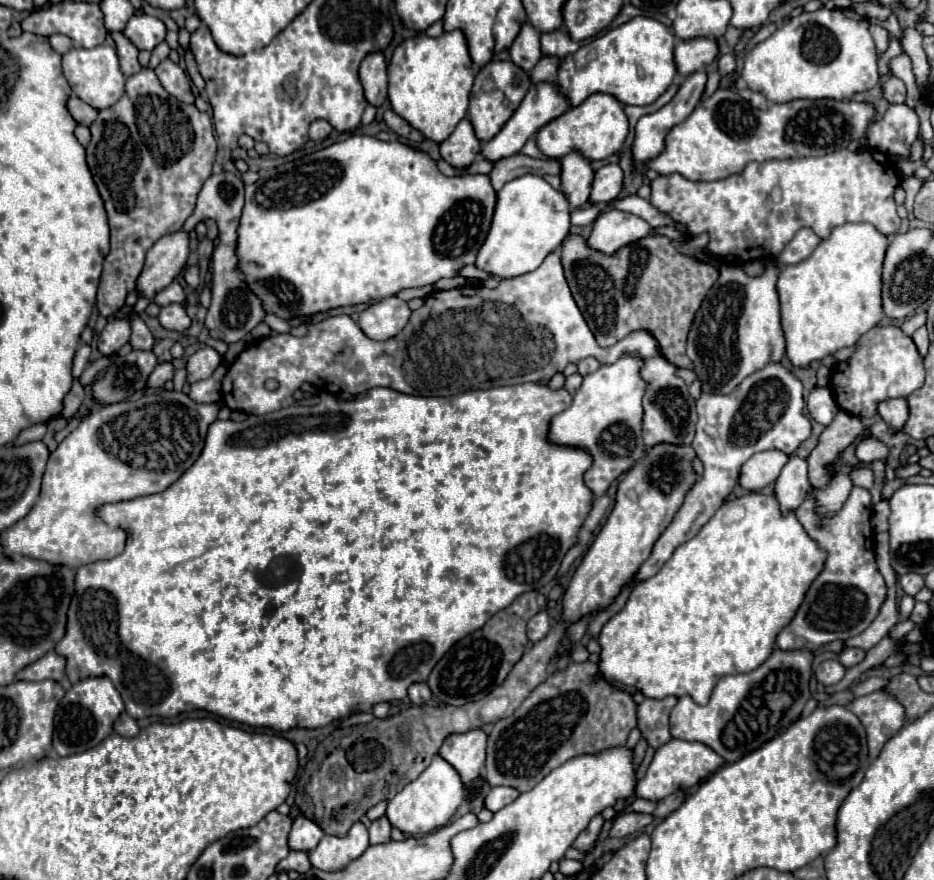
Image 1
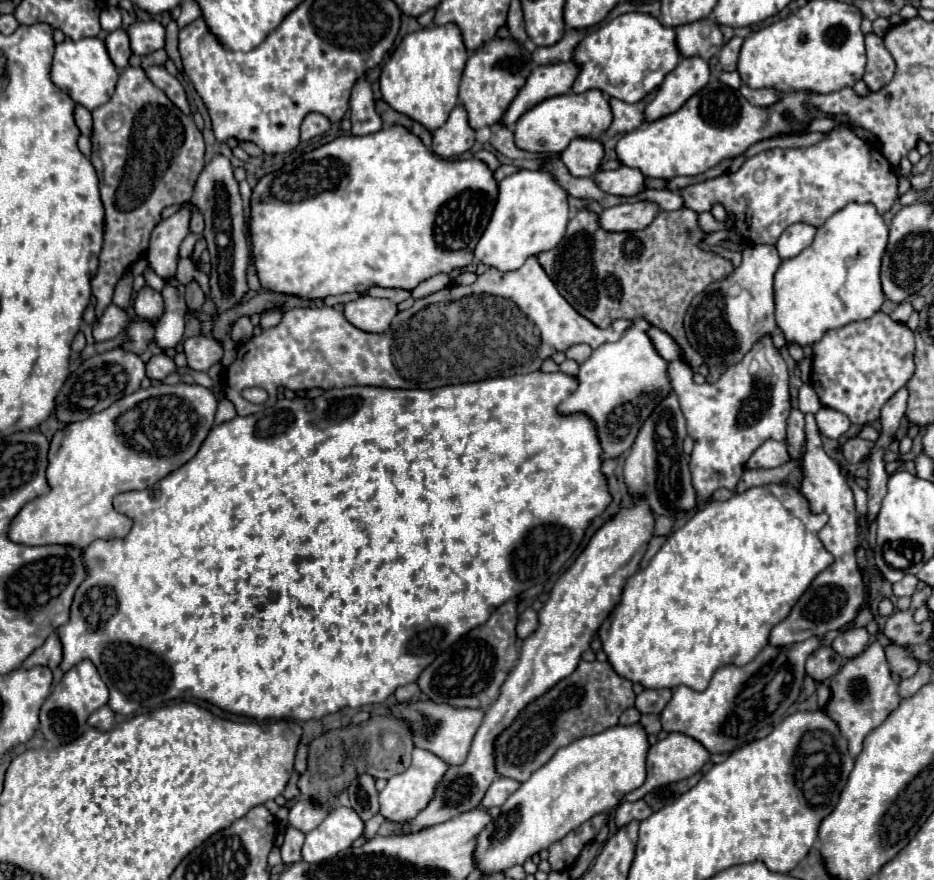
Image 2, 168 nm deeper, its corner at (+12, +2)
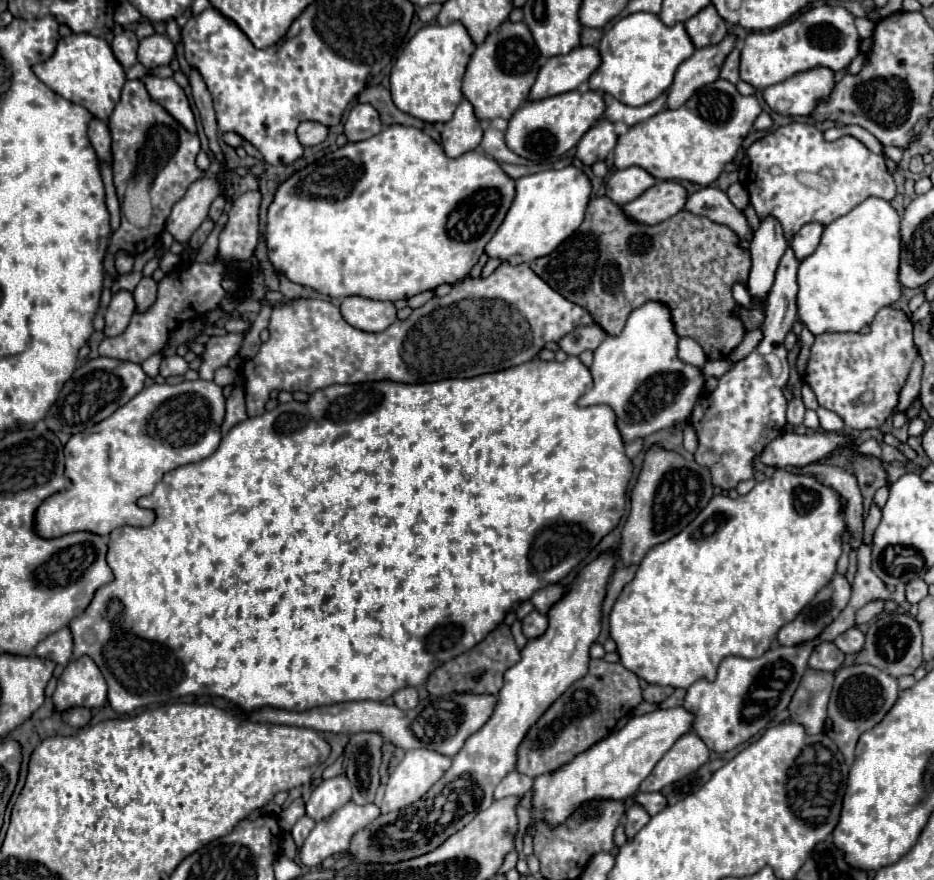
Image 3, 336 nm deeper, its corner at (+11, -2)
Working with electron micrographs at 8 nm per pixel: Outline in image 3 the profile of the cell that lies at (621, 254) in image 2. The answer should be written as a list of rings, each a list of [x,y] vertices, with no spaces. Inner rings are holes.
[[[603,196],[591,200],[581,226],[563,244],[559,244],[555,252],[537,258],[531,268],[561,296],[585,308],[593,320],[611,336],[621,334],[629,314],[637,306],[643,306],[645,302],[661,302],[671,312],[671,322],[677,336],[687,336],[699,342],[709,360],[723,360],[745,336],[743,324],[731,316],[735,308],[731,286],[735,282],[747,282],[751,256],[749,250],[737,246],[737,240],[739,236],[729,226],[711,222],[705,216],[695,216],[685,210],[661,224],[639,226],[629,222],[617,204]]]

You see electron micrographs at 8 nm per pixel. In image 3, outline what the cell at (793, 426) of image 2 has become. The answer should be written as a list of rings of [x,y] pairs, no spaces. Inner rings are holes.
[[[793,398],[789,402],[789,408],[787,408],[787,422],[789,426],[797,428],[803,424],[803,414],[805,414],[805,406],[803,406],[803,400],[801,398]]]

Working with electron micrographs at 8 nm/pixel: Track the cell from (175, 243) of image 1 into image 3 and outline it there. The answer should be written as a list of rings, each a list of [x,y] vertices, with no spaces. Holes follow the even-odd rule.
[[[201,178],[193,182],[187,190],[187,194],[173,206],[165,230],[181,244],[187,244],[191,234],[201,226],[201,222],[207,218],[207,210],[215,196],[219,194],[219,182],[217,178]]]

